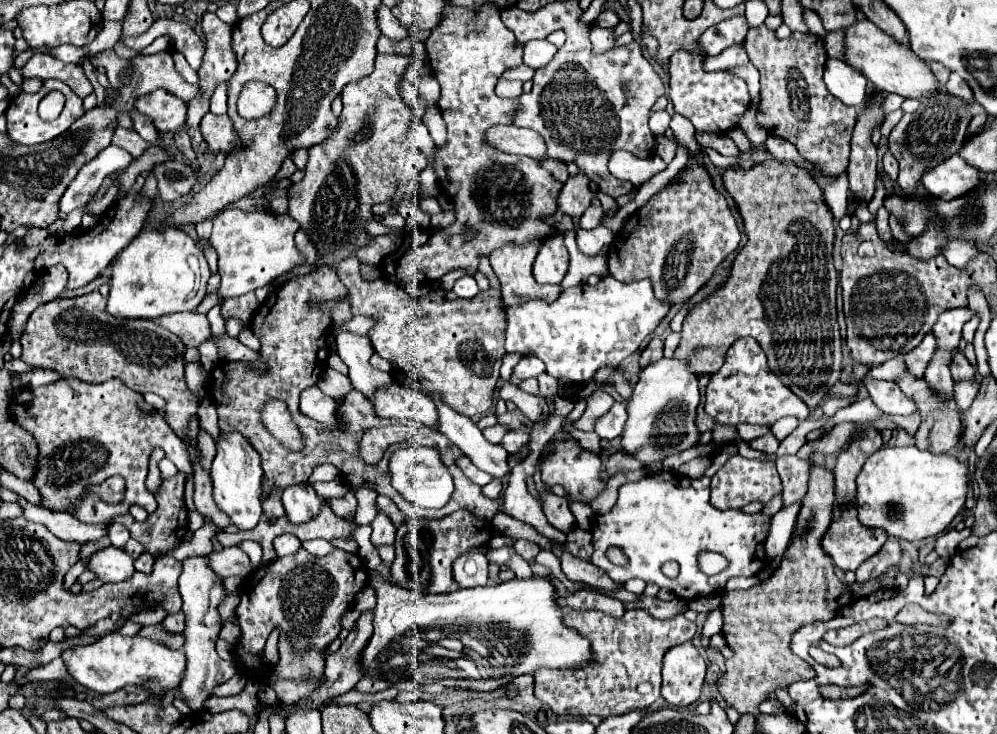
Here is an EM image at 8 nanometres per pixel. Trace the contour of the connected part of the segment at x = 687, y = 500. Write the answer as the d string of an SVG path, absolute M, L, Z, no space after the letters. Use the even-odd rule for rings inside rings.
M648 474L638 482L626 482L620 488L616 506L602 516L596 516L590 530L594 536L592 564L602 568L614 582L626 582L630 578L640 578L644 582L654 582L660 588L672 590L678 598L686 602L722 592L726 582L734 576L756 576L768 566L766 538L770 532L770 520L766 514L746 514L736 508L718 510L710 504L710 478L702 476L698 480L686 478L682 474L662 476ZM608 548L620 548L628 562L624 566L612 564L606 556ZM718 552L730 560L728 570L718 576L706 576L700 570L698 554ZM676 560L680 566L678 578L666 578L660 570L662 562Z

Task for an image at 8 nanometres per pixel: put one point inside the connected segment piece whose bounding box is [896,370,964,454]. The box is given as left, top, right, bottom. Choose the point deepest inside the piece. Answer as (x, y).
(941, 428)

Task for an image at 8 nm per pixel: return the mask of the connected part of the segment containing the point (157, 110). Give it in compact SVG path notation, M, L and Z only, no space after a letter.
M154 90L136 100L136 110L152 118L156 130L178 130L186 122L186 102L166 90Z

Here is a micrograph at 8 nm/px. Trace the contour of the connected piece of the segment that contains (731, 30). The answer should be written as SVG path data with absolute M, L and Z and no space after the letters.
M734 16L730 20L724 20L724 22L716 24L710 32L702 34L700 44L706 48L708 56L718 56L728 46L744 42L746 32L748 32L746 18L744 16Z

